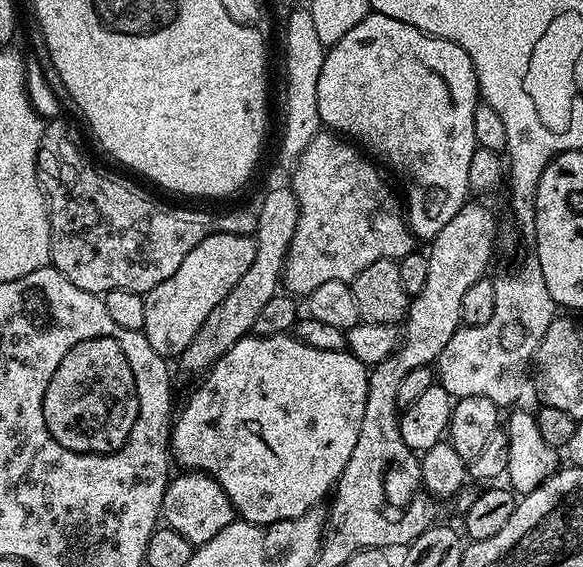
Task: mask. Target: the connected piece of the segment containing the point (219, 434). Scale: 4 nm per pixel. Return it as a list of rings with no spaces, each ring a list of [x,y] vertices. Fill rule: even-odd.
[[[276,333],[270,337],[259,337],[250,335],[239,339],[239,343],[235,343],[235,347],[231,347],[222,357],[215,362],[208,373],[200,378],[201,386],[190,395],[185,401],[185,406],[180,406],[179,412],[176,414],[175,420],[171,426],[171,457],[174,462],[181,464],[180,468],[185,471],[196,471],[205,473],[208,477],[214,477],[219,483],[219,487],[223,487],[223,491],[231,499],[236,516],[243,521],[249,521],[252,525],[270,525],[271,523],[279,523],[287,519],[295,519],[299,515],[309,512],[310,509],[318,508],[332,494],[338,479],[341,478],[343,467],[347,467],[347,459],[351,459],[351,451],[355,451],[355,443],[359,440],[359,423],[363,423],[363,403],[367,403],[367,383],[369,382],[369,369],[360,361],[349,354],[348,351],[319,351],[315,347],[307,347],[307,343],[297,340],[292,335],[284,333]]]

